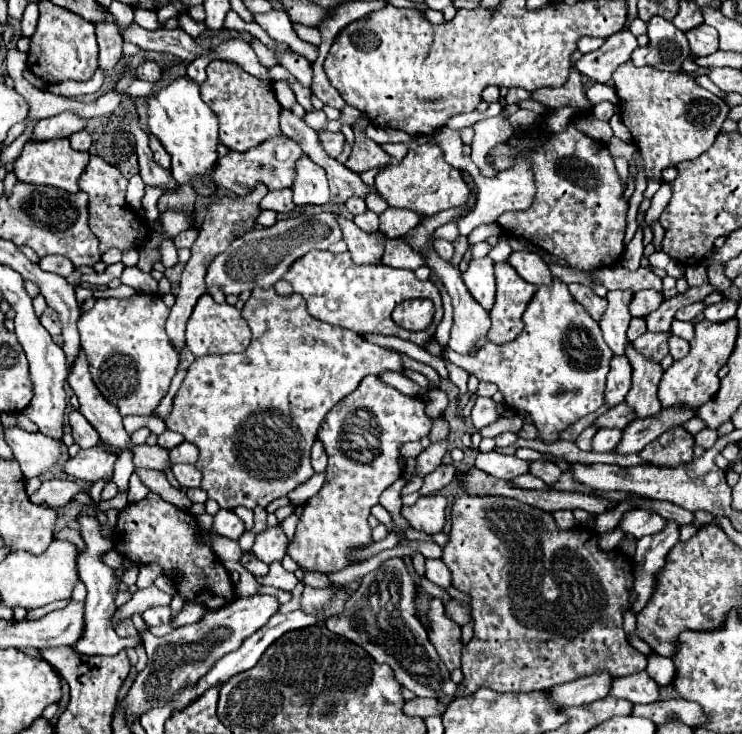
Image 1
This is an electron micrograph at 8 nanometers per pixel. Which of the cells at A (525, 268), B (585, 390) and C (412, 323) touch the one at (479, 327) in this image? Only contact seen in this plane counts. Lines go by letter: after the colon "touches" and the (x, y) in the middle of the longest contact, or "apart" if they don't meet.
A: apart
B: touches (457, 352)
C: apart

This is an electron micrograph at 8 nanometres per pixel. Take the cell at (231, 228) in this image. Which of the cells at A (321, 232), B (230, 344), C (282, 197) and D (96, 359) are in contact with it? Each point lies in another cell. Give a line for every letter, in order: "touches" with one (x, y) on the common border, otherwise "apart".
A: touches (219, 254)
B: touches (189, 318)
C: touches (261, 199)
D: touches (167, 334)

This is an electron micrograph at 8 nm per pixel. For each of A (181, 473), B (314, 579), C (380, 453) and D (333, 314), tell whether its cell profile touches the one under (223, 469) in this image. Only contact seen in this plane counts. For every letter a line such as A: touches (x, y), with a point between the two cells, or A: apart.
A: touches (200, 474)
B: apart
C: touches (343, 399)
D: touches (320, 318)

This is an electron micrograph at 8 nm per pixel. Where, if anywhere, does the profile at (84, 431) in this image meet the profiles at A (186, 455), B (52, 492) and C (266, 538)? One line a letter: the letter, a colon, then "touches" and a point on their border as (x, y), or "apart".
A: apart
B: apart
C: apart

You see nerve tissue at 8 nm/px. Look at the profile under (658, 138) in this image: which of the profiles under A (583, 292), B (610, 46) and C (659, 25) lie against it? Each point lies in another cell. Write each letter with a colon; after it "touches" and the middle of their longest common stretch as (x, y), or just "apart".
A: apart
B: touches (618, 67)
C: touches (653, 67)

